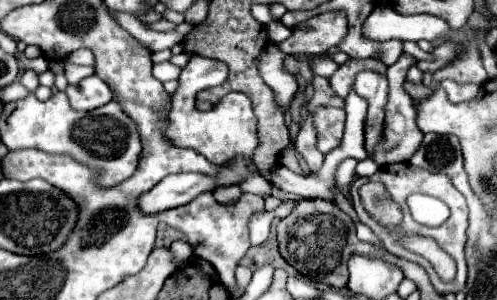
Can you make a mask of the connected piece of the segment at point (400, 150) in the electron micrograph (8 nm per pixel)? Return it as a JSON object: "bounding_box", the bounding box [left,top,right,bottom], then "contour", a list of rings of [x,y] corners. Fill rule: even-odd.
{"bounding_box":[372,54,422,166],"contour":[[[402,54],[398,58],[398,62],[388,67],[388,72],[386,72],[386,76],[388,76],[388,104],[386,104],[384,130],[382,130],[382,140],[376,144],[376,148],[372,152],[372,160],[380,166],[394,164],[394,162],[406,162],[418,150],[418,146],[422,144],[422,132],[418,132],[418,126],[416,126],[416,111],[412,99],[402,88],[406,72],[414,62],[416,60],[412,56]]]}

